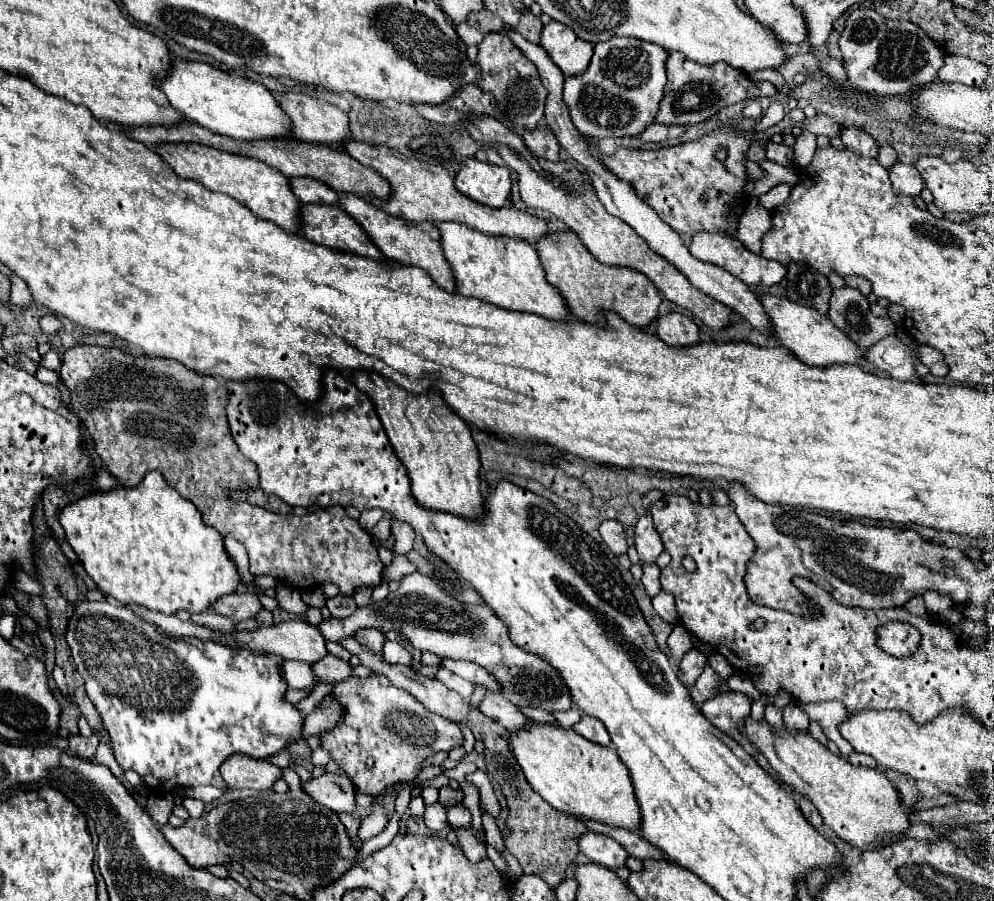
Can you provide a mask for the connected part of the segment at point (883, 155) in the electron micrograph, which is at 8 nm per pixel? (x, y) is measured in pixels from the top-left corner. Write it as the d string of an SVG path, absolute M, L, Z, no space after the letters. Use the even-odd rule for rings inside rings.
M879 147L879 155L877 155L877 161L881 161L881 165L885 167L885 169L891 169L893 165L895 165L895 161L897 161L897 155L895 155L895 151L893 151L893 147Z

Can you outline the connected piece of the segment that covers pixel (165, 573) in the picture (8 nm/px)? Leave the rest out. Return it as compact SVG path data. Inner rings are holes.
M159 471L147 473L135 487L117 487L105 493L81 497L63 509L59 519L67 543L73 547L89 577L101 591L113 595L119 603L145 605L147 609L167 615L173 615L179 609L201 613L215 599L233 593L239 587L241 577L225 553L223 537L201 521L199 509L191 501L183 499Z

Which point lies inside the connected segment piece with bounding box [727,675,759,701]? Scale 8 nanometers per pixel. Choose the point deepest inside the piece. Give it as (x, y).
(736, 682)

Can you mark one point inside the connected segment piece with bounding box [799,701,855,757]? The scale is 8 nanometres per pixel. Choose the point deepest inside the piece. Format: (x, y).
(830, 714)

